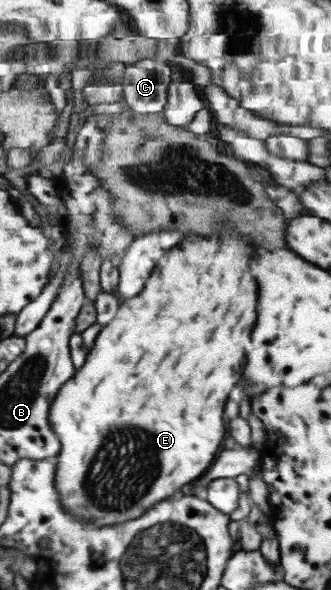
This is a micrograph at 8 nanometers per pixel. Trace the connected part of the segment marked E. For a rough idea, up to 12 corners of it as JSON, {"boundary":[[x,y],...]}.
{"boundary":[[192,236],[60,389],[62,509],[192,486],[252,350],[254,254]]}

